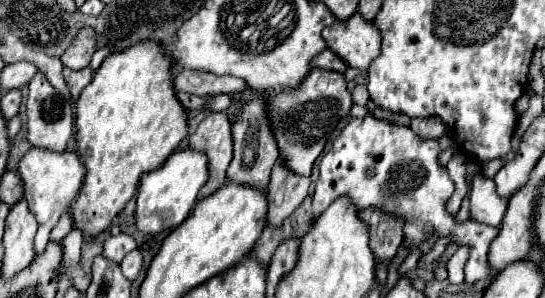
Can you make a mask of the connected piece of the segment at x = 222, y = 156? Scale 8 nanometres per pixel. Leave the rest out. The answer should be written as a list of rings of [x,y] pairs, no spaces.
[[[211,112],[189,136],[189,148],[203,152],[209,160],[209,180],[199,192],[199,200],[201,200],[227,182],[225,170],[233,156],[231,124],[227,112]]]

